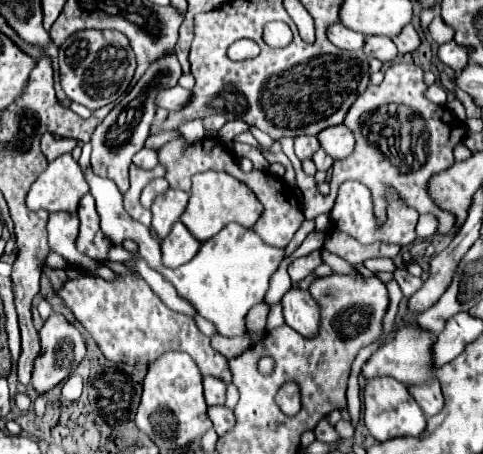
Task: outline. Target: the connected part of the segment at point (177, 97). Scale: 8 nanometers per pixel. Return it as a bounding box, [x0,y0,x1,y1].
[154,85,190,111]

